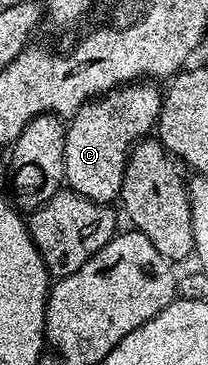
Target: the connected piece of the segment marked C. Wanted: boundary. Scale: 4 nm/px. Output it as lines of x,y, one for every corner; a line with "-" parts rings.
138,81
116,87
106,95
99,95
96,99
84,103
68,120
65,128
65,183
68,190
79,193
96,203
112,204
121,194
128,151
138,139
146,138
154,130
161,112
162,98
162,88
156,82

